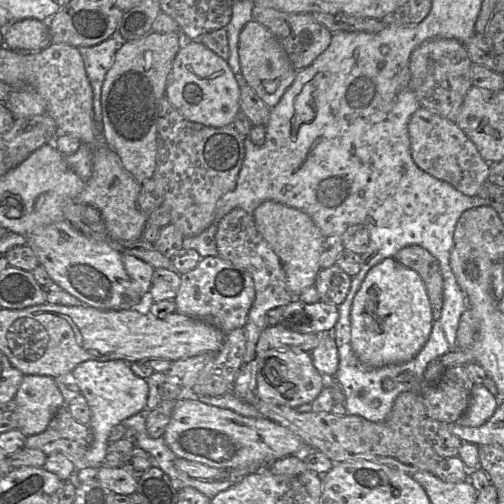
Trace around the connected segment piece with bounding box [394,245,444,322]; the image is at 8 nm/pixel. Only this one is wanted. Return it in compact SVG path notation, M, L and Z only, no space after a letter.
M419 245L400 249L394 258L421 277L431 305L433 321L439 321L443 305L444 282L438 260Z

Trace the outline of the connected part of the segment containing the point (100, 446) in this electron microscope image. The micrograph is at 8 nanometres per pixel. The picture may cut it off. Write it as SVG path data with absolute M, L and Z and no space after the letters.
M87 360L78 364L71 373L76 379L81 395L90 407L89 427L92 432L92 442L84 456L84 465L100 467L106 458L110 444L108 436L112 428L146 408L148 383L145 379L135 375L130 364L124 360Z

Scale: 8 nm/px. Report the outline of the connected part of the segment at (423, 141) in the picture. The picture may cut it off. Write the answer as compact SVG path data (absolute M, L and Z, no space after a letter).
M420 106L409 119L408 134L411 144L411 156L420 169L437 179L451 184L467 196L478 195L480 187L488 181L489 163L481 157L476 145L454 121L441 117Z

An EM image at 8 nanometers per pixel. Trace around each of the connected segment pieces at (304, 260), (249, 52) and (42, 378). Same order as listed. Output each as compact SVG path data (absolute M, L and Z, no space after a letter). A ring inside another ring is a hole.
M267 200L254 210L253 218L257 230L280 259L291 293L296 297L313 286L321 270L319 257L325 237L310 216L296 208Z
M255 20L249 21L240 32L239 60L246 83L269 108L278 104L296 77L297 71L280 42L266 27Z
M24 375L16 396L12 402L12 409L17 414L18 427L27 437L42 433L61 409L65 408L64 398L53 377L45 375Z

